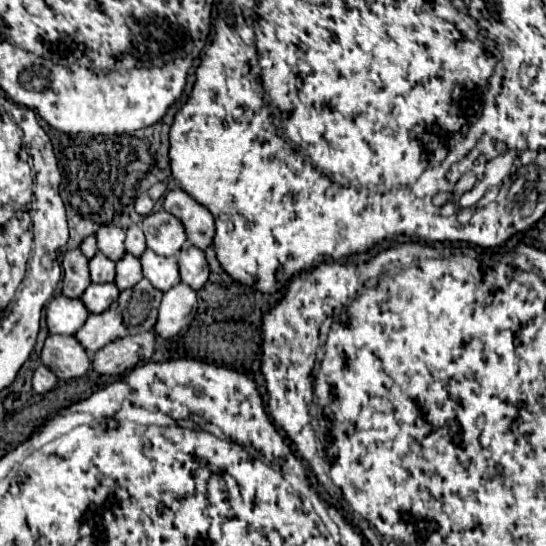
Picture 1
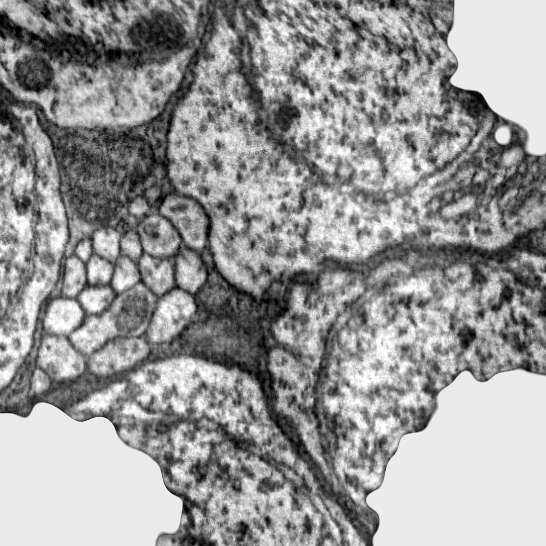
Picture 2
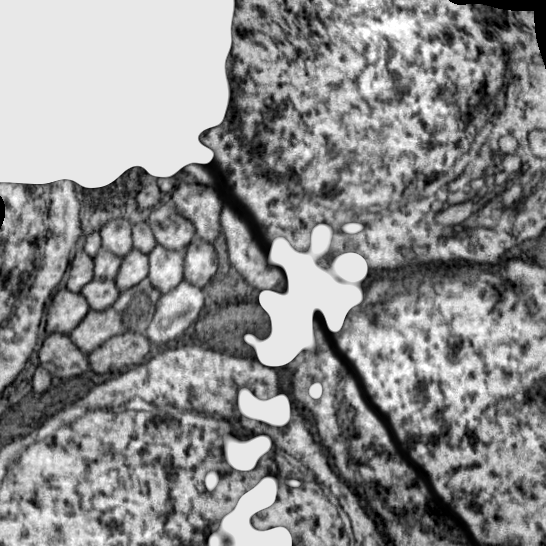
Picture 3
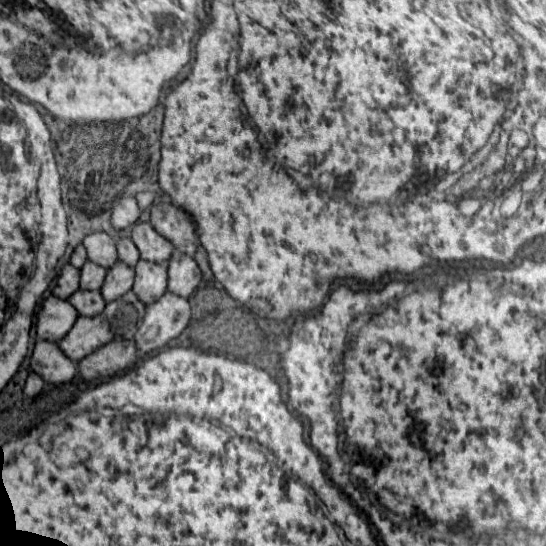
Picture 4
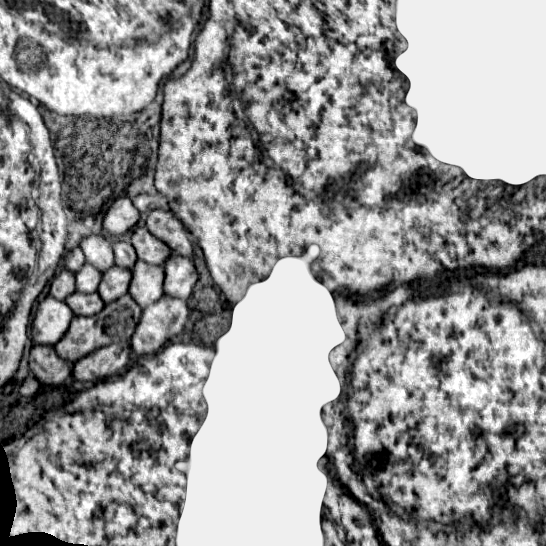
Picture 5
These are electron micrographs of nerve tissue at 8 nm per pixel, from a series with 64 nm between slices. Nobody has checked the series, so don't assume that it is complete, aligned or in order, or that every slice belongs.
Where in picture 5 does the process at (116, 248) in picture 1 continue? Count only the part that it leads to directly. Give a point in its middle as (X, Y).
(99, 252)

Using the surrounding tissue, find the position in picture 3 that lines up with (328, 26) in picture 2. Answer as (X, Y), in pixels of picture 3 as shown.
(315, 36)

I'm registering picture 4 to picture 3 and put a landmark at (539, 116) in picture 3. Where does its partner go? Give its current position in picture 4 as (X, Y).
(545, 111)

